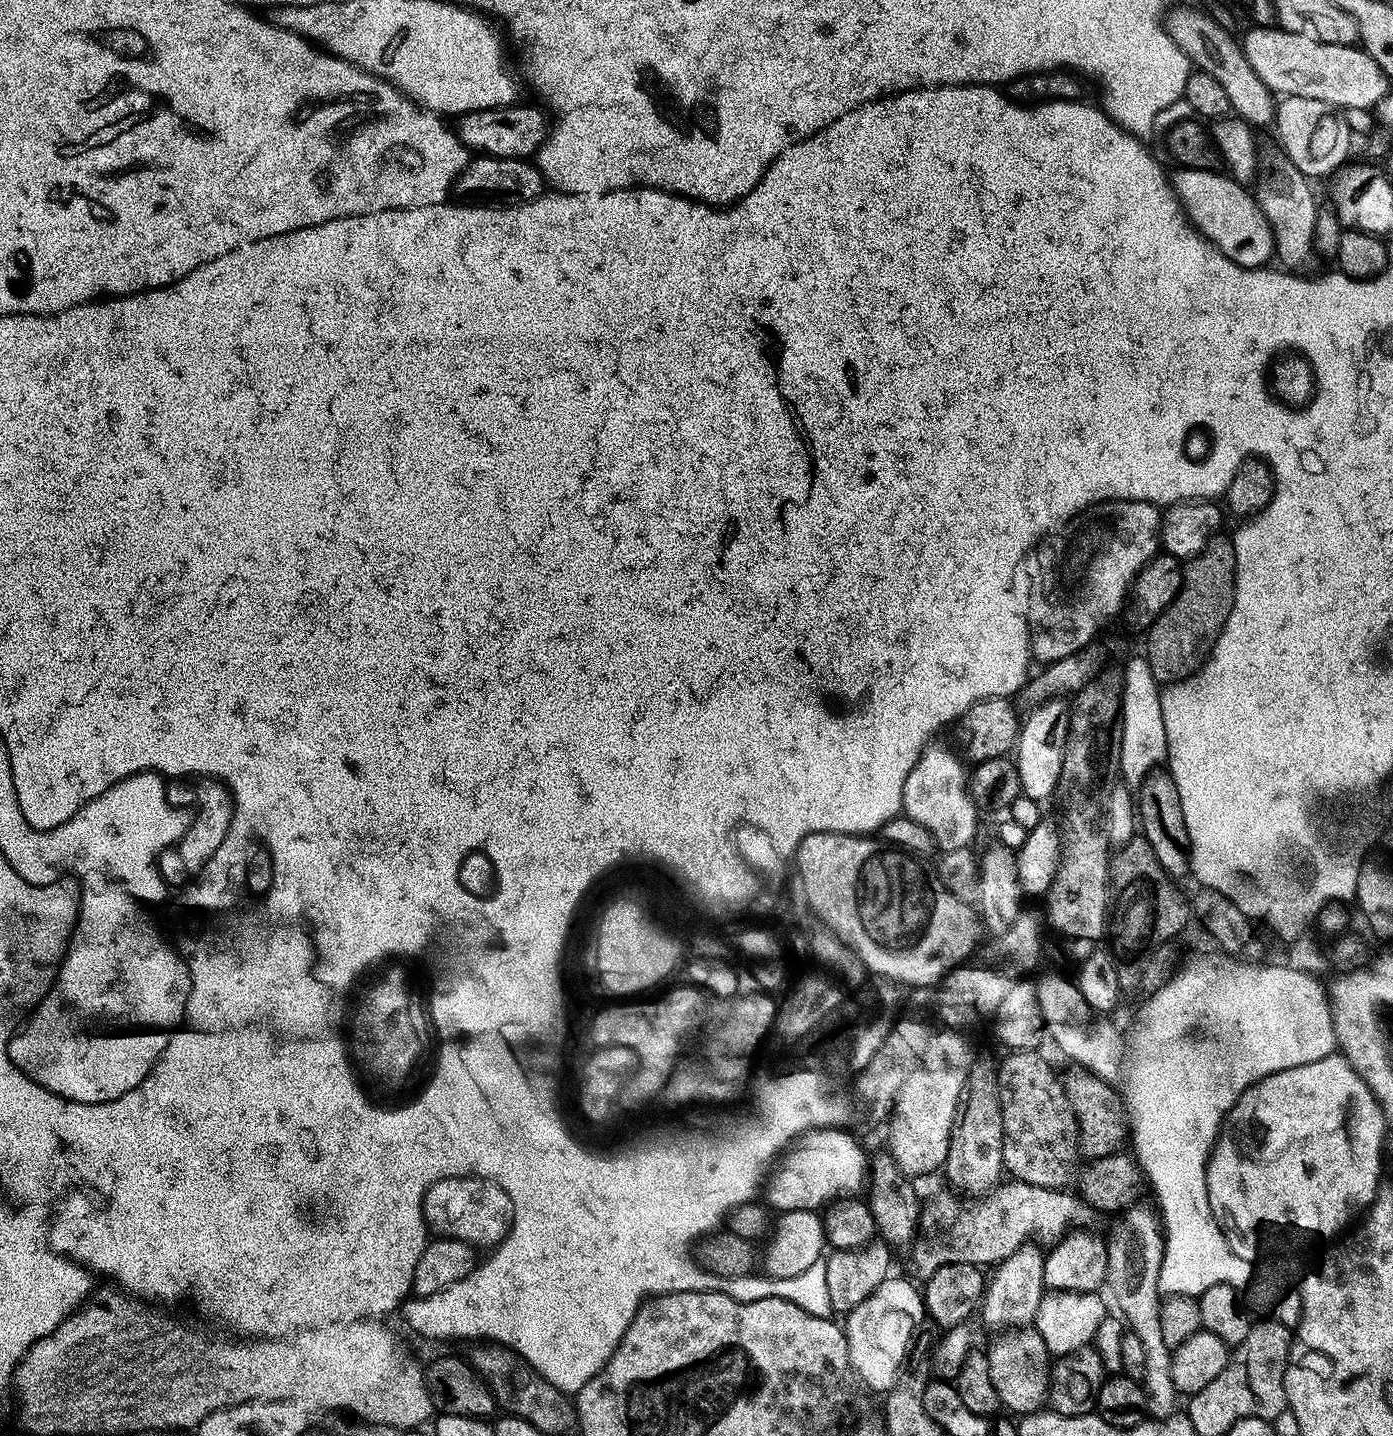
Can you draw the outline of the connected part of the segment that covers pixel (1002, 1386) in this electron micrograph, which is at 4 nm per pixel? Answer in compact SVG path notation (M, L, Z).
M1035 1327L1013 1328L1001 1331L996 1341L986 1348L990 1362L990 1379L994 1381L994 1390L998 1390L998 1398L1005 1409L1016 1412L1021 1416L1030 1412L1039 1412L1045 1407L1048 1398L1048 1374L1050 1371L1050 1353L1046 1342L1042 1342L1042 1334L1038 1334Z

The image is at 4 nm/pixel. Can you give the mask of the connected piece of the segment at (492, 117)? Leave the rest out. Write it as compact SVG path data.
M517 102L501 108L474 110L455 121L454 131L456 137L468 147L469 153L527 160L539 152L550 131L549 113L540 108Z

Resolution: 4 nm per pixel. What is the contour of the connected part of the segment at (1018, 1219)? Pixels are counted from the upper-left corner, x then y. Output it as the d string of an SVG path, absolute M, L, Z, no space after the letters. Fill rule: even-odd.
M1014 1179L999 1183L988 1195L979 1198L961 1198L956 1194L947 1196L946 1193L940 1192L929 1204L927 1201L920 1209L919 1229L910 1245L912 1268L921 1278L927 1278L942 1266L950 1266L951 1263L996 1266L1010 1258L1016 1250L1033 1238L1044 1246L1056 1245L1073 1229L1087 1229L1092 1226L1090 1224L1098 1217L1097 1210L1092 1208L1081 1195L1071 1196L1070 1193L1071 1191L1058 1188L1030 1186L1026 1182Z

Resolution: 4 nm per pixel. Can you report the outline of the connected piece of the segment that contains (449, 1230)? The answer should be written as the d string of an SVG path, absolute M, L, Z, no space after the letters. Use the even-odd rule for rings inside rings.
M435 1179L423 1200L423 1214L428 1226L441 1237L466 1241L472 1247L493 1248L504 1240L512 1227L510 1204L506 1196L484 1182Z

